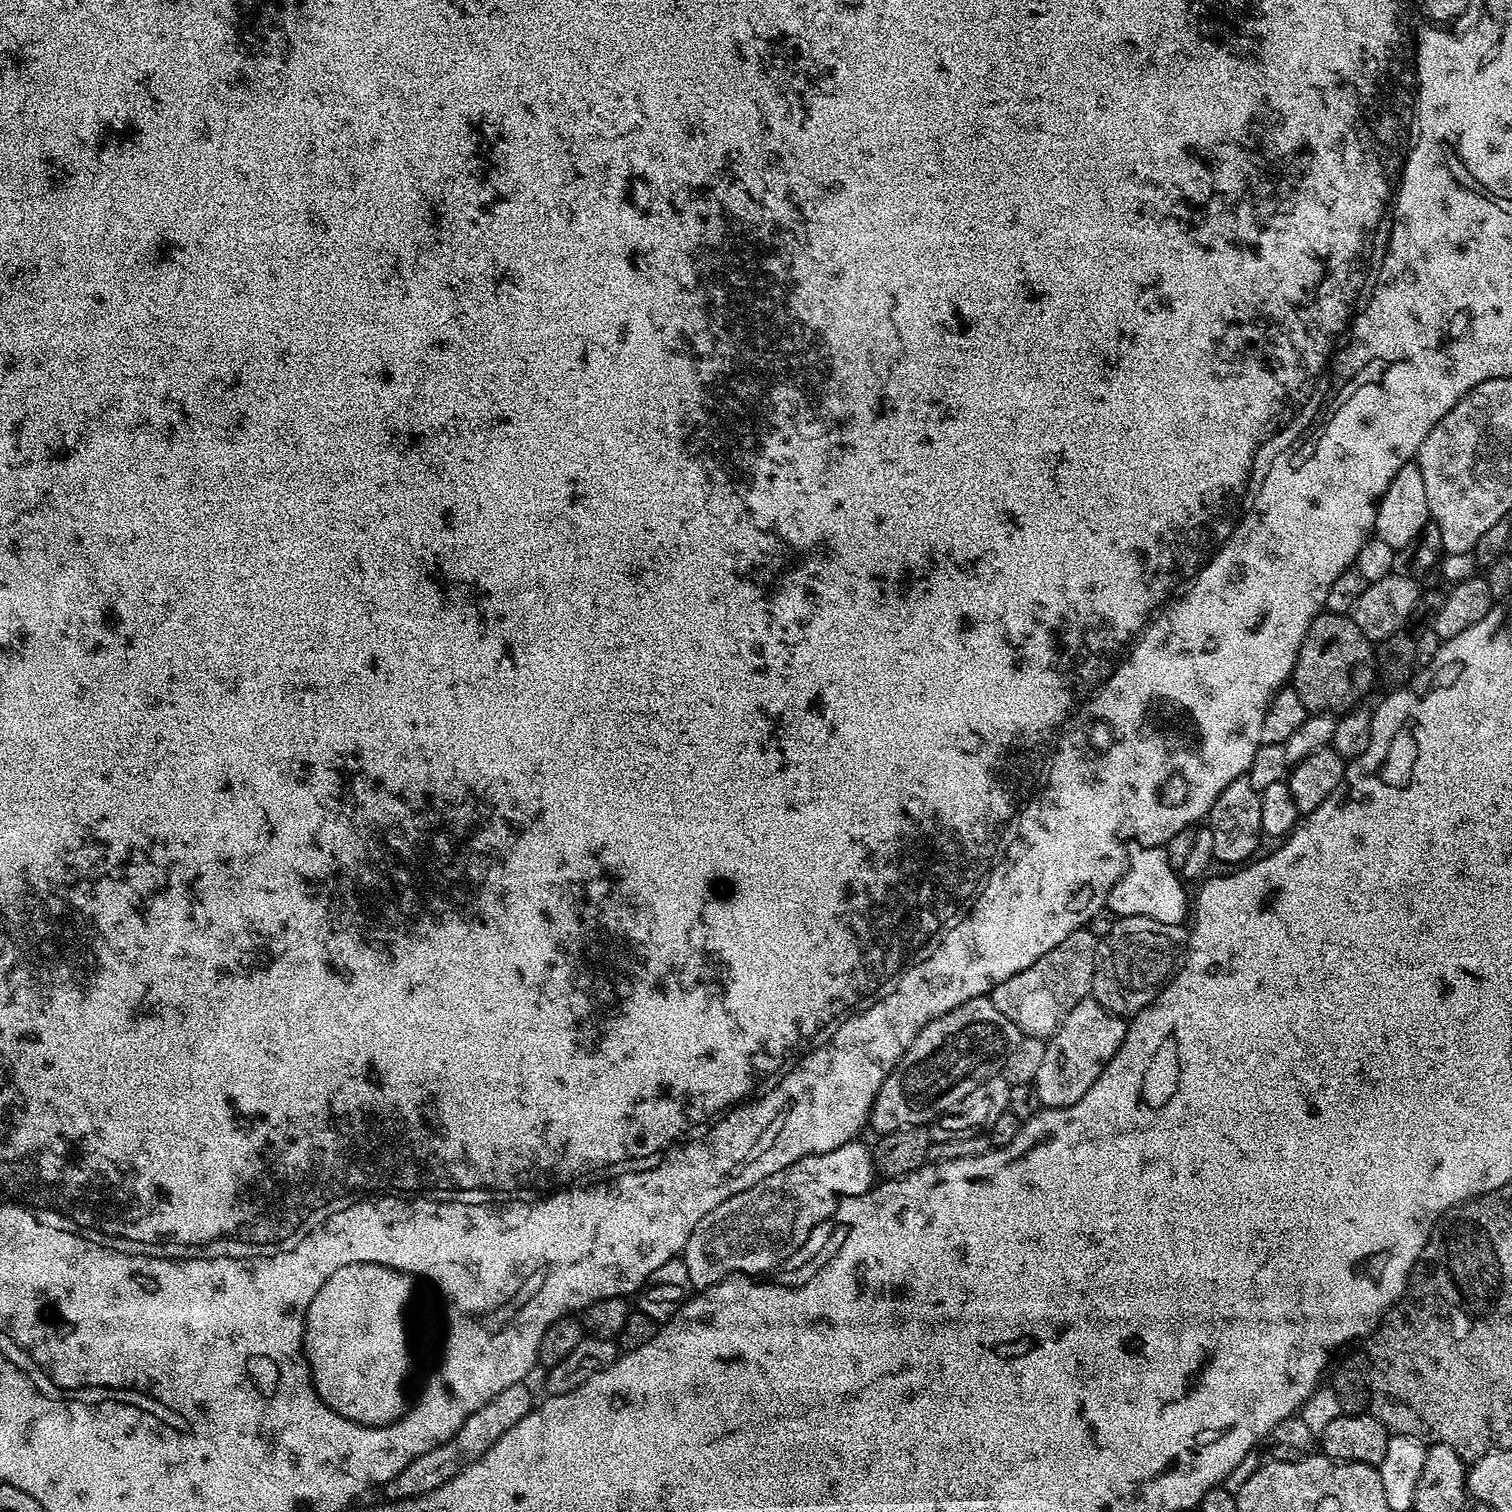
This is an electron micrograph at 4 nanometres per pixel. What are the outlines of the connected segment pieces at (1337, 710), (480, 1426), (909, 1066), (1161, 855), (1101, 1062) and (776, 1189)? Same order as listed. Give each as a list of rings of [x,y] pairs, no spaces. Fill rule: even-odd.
[[[1325,610],[1314,618],[1314,622],[1310,622],[1310,630],[1298,650],[1290,681],[1290,686],[1298,698],[1302,698],[1309,713],[1340,714],[1355,708],[1377,680],[1373,641],[1368,640],[1362,630],[1358,630],[1351,615]]]
[[[527,1383],[515,1384],[506,1386],[502,1394],[494,1394],[494,1398],[490,1398],[490,1402],[482,1406],[482,1410],[474,1410],[474,1414],[470,1414],[470,1418],[466,1418],[466,1422],[462,1422],[459,1430],[449,1440],[442,1442],[442,1446],[434,1446],[434,1450],[418,1454],[418,1458],[414,1458],[410,1466],[394,1474],[394,1478],[383,1485],[385,1497],[388,1500],[405,1500],[411,1496],[430,1494],[430,1490],[438,1490],[442,1482],[450,1482],[450,1478],[454,1478],[454,1474],[461,1472],[467,1464],[482,1458],[482,1454],[486,1454],[486,1450],[490,1450],[490,1446],[494,1446],[494,1442],[498,1442],[498,1438],[502,1438],[502,1434],[506,1434],[506,1430],[510,1430],[514,1422],[522,1422],[522,1418],[530,1414],[534,1399],[532,1400],[532,1392],[528,1387]]]
[[[988,996],[970,998],[962,1002],[962,1006],[954,1006],[954,1010],[931,1020],[914,1038],[914,1042],[910,1042],[906,1054],[902,1054],[894,1070],[890,1070],[886,1082],[882,1082],[874,1098],[874,1106],[868,1115],[870,1128],[873,1128],[876,1134],[885,1136],[895,1128],[924,1126],[935,1121],[937,1116],[941,1116],[943,1112],[948,1112],[958,1102],[962,1102],[962,1098],[966,1098],[970,1090],[974,1090],[991,1076],[997,1075],[1002,1062],[1006,1062],[1006,1054],[1010,1054],[1010,1050],[1018,1046],[1021,1038],[1018,1026],[1014,1026],[1014,1022],[1006,1018],[1006,1014],[1001,1014],[998,1006],[994,1006],[994,1002]]]
[[[1163,846],[1159,848],[1140,848],[1131,853],[1128,868],[1114,882],[1114,886],[1108,895],[1107,907],[1115,914],[1121,916],[1141,916],[1142,918],[1154,918],[1154,922],[1166,922],[1167,924],[1184,924],[1190,916],[1190,892],[1186,889],[1185,881],[1177,869],[1170,866],[1170,858],[1166,858],[1166,850]]]
[[[1089,998],[1078,1002],[1046,1043],[1046,1055],[1034,1081],[1041,1105],[1046,1108],[1074,1106],[1074,1102],[1094,1086],[1106,1062],[1118,1054],[1118,1046],[1122,1046],[1127,1029],[1121,1017],[1106,1011],[1097,1000]]]
[[[855,1139],[846,1146],[838,1146],[838,1150],[802,1158],[778,1170],[778,1174],[762,1178],[762,1182],[750,1186],[750,1190],[742,1190],[742,1194],[726,1198],[722,1206],[714,1206],[714,1210],[710,1210],[710,1214],[706,1214],[706,1218],[694,1226],[682,1253],[686,1270],[690,1270],[693,1289],[709,1288],[720,1280],[737,1274],[771,1273],[803,1246],[806,1238],[810,1238],[814,1226],[830,1218],[830,1214],[834,1214],[834,1210],[847,1196],[857,1196],[873,1187],[872,1176],[877,1175],[877,1170],[872,1164],[872,1148],[860,1143],[859,1139]]]

